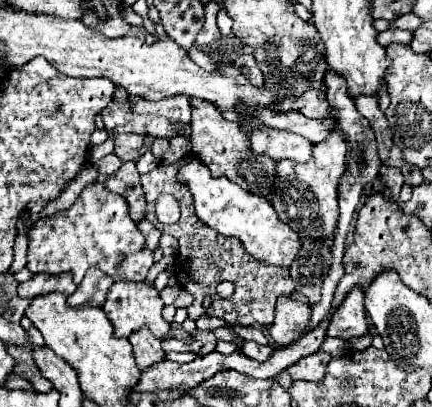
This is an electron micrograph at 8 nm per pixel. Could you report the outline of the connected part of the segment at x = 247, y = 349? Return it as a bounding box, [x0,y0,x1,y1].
[239,341,273,361]

